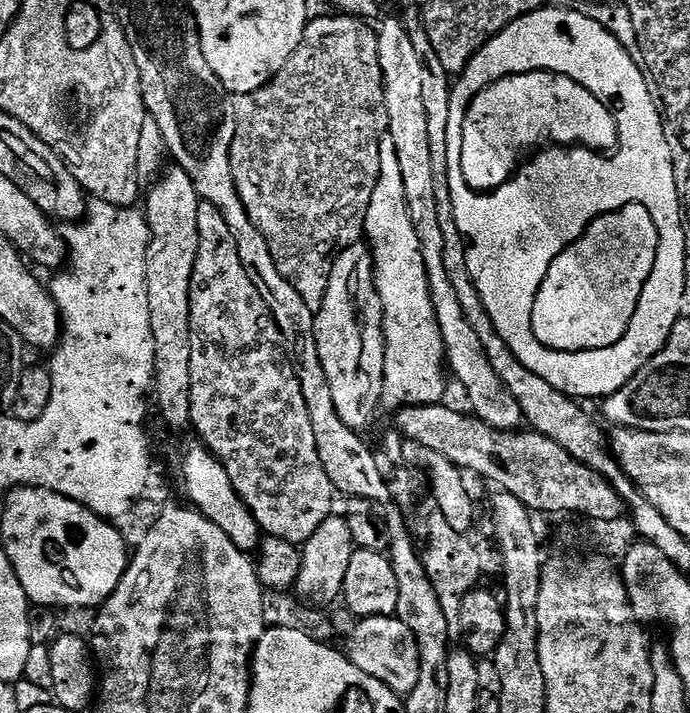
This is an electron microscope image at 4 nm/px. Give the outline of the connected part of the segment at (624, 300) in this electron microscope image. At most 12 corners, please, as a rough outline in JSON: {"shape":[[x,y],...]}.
{"shape":[[630,204],[554,258],[532,301],[548,348],[619,342],[658,230]]}

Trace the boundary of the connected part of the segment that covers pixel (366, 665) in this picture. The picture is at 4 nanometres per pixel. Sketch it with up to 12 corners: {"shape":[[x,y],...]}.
{"shape":[[366,616],[347,637],[354,666],[390,690],[418,684],[416,636]]}

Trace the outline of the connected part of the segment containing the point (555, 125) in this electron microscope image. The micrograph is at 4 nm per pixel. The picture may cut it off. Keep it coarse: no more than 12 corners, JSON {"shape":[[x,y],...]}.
{"shape":[[529,74],[510,90],[520,146],[612,150],[611,107],[576,82]]}

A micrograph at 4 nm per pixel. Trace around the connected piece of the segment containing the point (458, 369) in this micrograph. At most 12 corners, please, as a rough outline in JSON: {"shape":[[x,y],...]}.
{"shape":[[408,172],[447,367],[473,415],[494,429],[524,420],[469,323],[445,268],[436,178]]}

